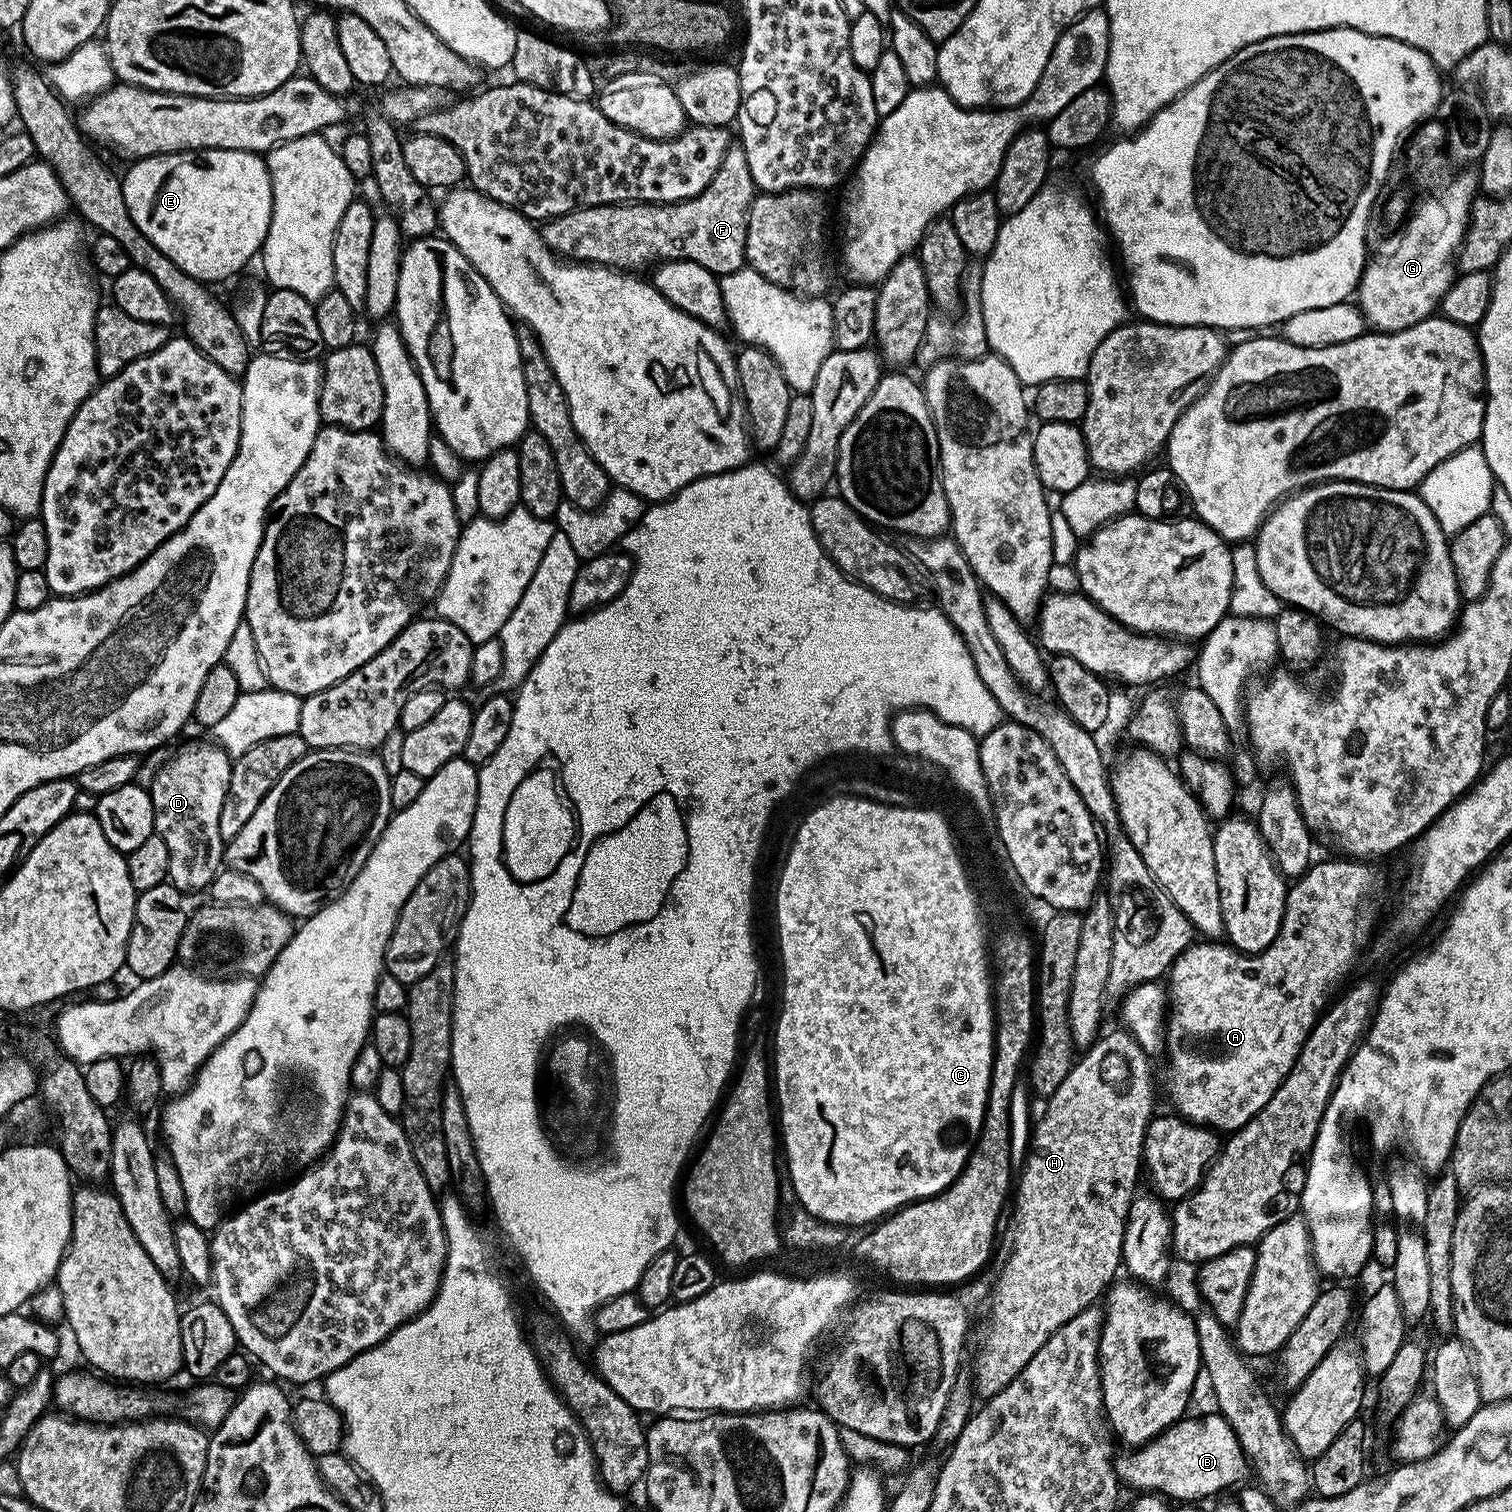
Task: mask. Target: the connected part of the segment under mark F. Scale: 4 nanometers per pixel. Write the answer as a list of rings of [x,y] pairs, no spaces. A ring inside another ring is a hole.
[[[729,146],[726,158],[722,158],[722,166],[718,166],[718,174],[710,178],[710,186],[689,200],[673,204],[603,204],[589,208],[575,208],[561,216],[555,216],[539,229],[544,244],[556,253],[557,257],[569,262],[591,262],[601,266],[611,266],[617,270],[640,270],[659,266],[666,260],[689,260],[698,262],[698,266],[706,266],[716,277],[734,274],[745,267],[746,261],[746,226],[748,211],[752,199],[758,195],[754,178],[750,174],[750,162],[746,162],[746,154],[739,146]]]

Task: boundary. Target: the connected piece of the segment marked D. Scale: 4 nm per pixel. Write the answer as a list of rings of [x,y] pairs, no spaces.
[[[215,742],[209,744],[188,744],[180,748],[160,769],[150,783],[152,805],[154,806],[155,835],[166,842],[170,850],[168,880],[182,894],[207,889],[222,867],[226,841],[218,830],[218,818],[222,816],[222,802],[226,802],[226,790],[230,786],[233,761],[227,752]]]

